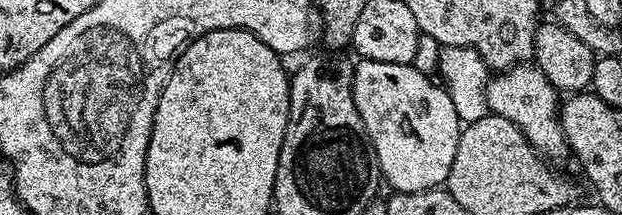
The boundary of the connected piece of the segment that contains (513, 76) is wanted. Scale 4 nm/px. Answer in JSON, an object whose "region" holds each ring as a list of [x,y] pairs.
{"region":[[[532,63],[516,64],[508,71],[498,71],[489,81],[485,100],[489,103],[489,112],[514,124],[546,161],[554,162],[570,155],[565,131],[561,128],[559,93]]]}

